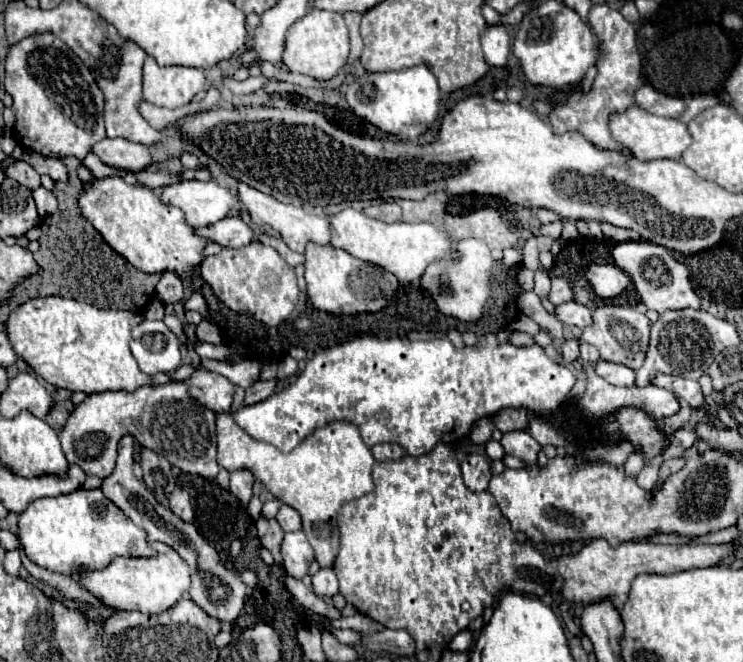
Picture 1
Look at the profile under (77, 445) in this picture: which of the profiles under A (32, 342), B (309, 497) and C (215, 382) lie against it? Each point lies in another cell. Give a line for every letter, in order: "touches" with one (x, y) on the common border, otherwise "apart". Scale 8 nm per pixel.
A: touches (122, 389)
B: touches (216, 442)
C: touches (198, 400)

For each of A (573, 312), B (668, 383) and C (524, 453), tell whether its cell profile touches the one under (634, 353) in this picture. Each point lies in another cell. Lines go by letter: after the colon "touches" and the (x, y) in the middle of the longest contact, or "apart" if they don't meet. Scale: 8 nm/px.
A: touches (593, 320)
B: apart
C: apart

